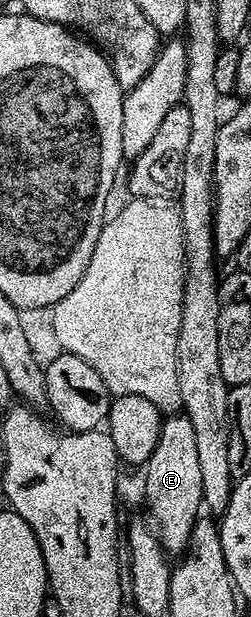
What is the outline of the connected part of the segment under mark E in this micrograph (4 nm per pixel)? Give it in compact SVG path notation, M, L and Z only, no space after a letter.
M170 414L163 419L156 450L144 465L146 471L146 508L158 533L158 540L167 553L185 553L190 532L203 511L200 458L196 455L196 430L185 414Z

